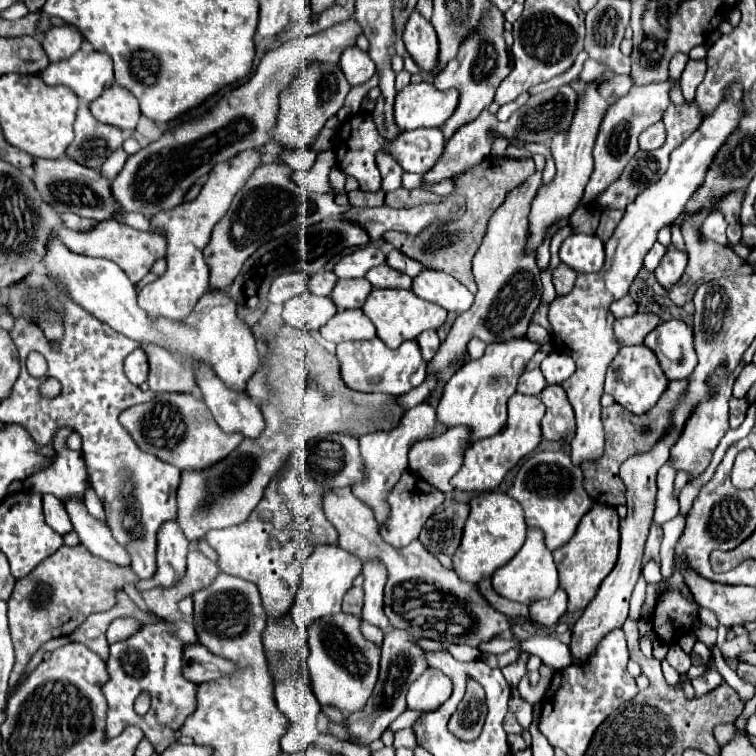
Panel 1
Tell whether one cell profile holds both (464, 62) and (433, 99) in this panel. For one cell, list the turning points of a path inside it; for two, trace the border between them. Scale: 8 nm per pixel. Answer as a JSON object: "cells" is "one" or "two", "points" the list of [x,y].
{"cells":"two","points":[[433,83],[438,90],[448,91],[449,89],[456,89],[459,92],[458,107],[450,116],[450,119],[446,120],[443,125]]}

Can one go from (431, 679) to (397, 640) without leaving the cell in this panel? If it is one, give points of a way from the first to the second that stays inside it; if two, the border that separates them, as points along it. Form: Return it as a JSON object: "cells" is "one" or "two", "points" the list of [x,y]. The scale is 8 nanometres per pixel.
{"cells":"two","points":[[408,709],[407,693],[409,690],[409,685],[411,685],[412,682],[415,682],[417,680],[417,677],[420,677],[429,667]]}

